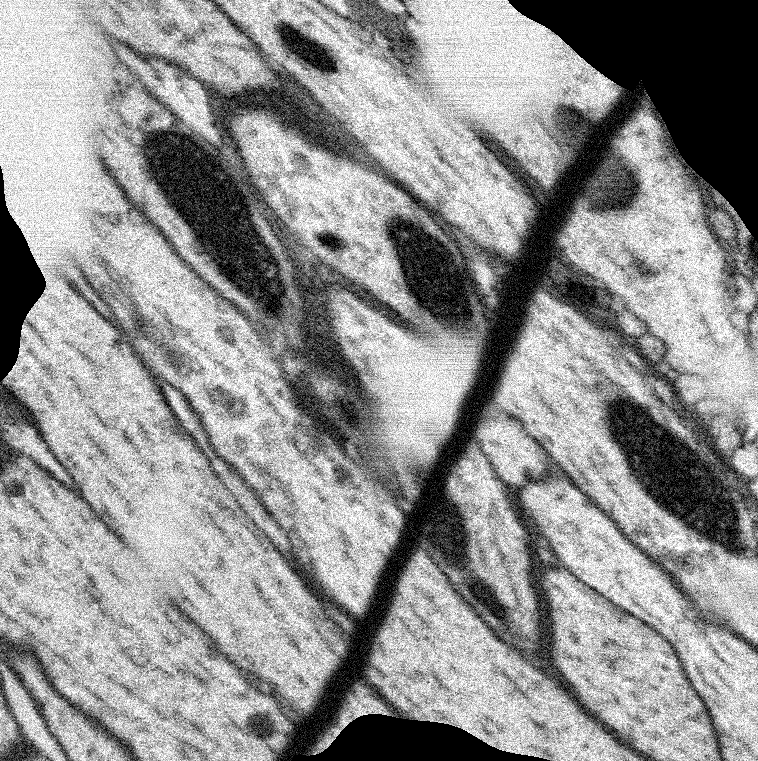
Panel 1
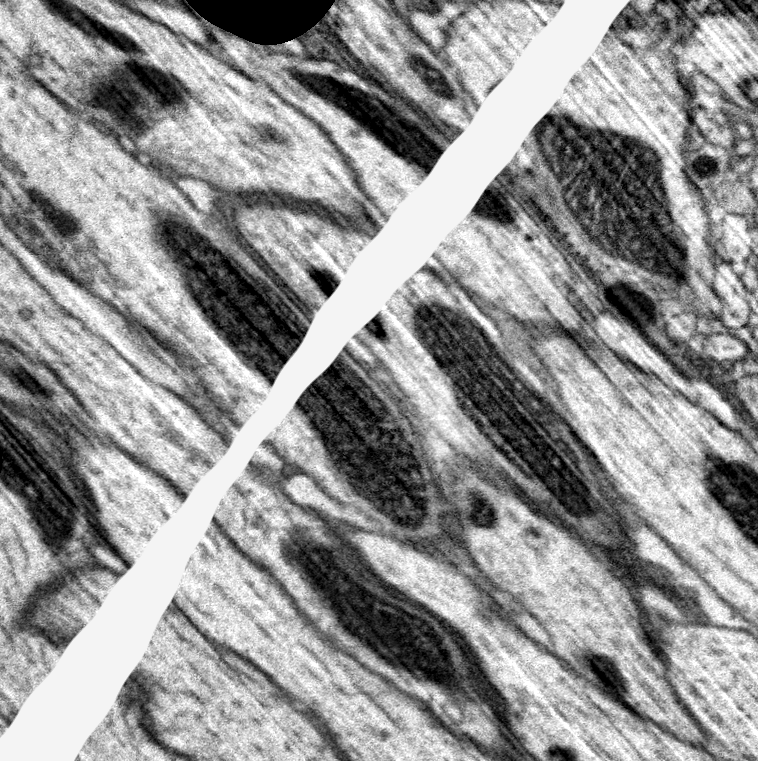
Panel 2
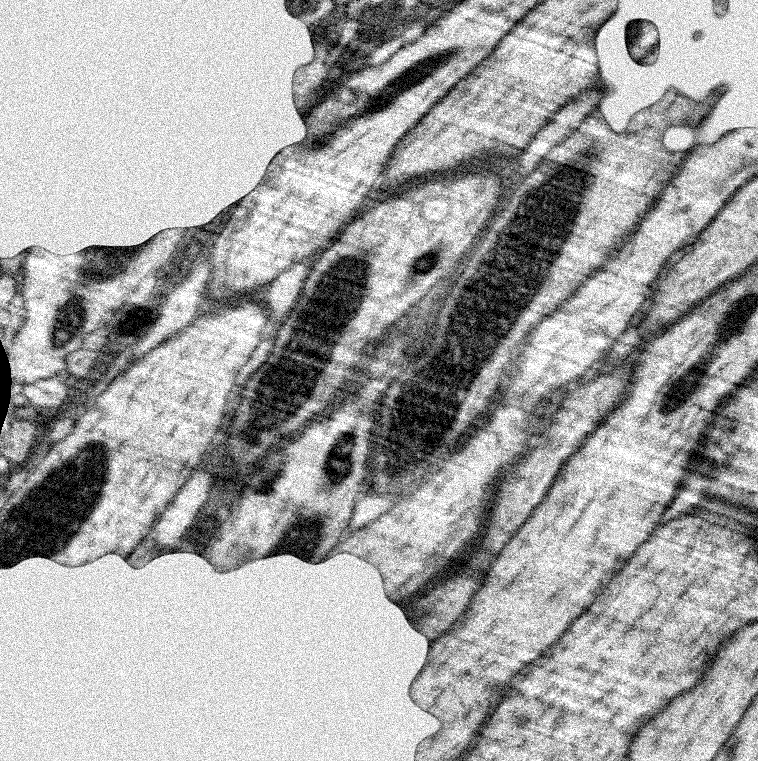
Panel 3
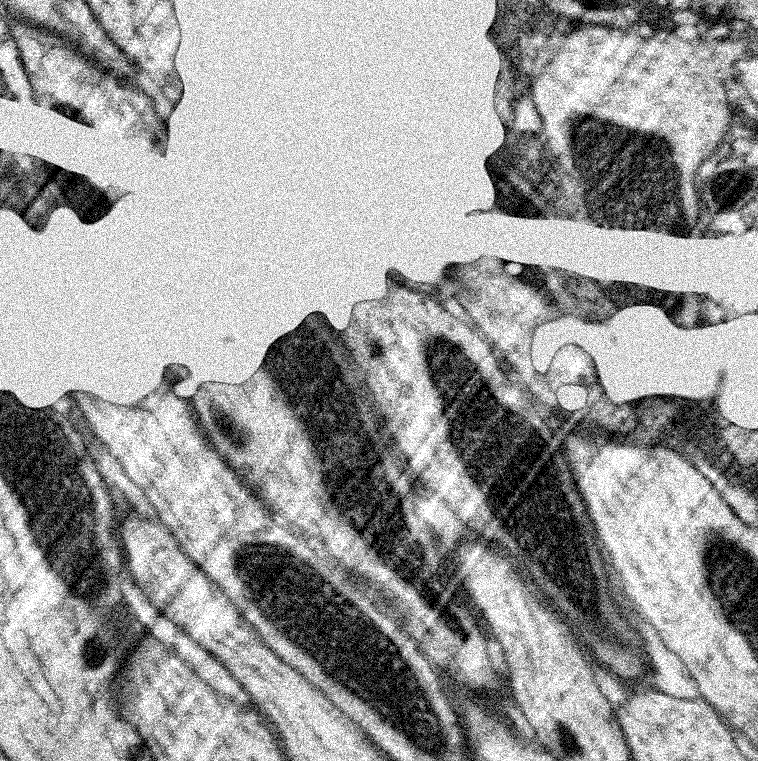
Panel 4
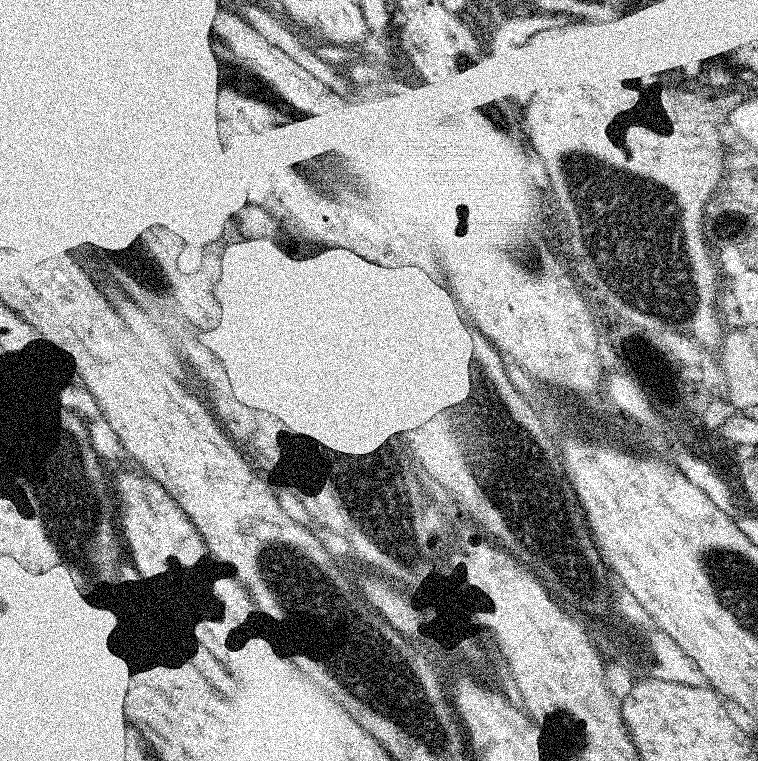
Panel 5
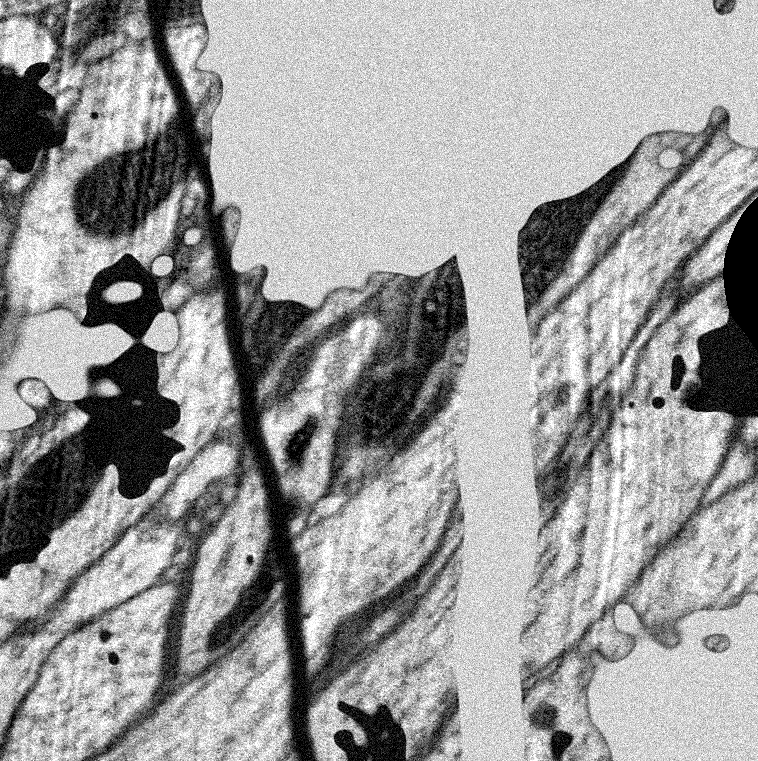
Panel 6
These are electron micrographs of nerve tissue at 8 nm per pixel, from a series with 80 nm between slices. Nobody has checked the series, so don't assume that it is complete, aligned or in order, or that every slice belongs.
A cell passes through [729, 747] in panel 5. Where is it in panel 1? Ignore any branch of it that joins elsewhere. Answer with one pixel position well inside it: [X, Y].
[627, 675]

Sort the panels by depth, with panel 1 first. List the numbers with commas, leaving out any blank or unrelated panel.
1, 6, 3, 2, 5, 4

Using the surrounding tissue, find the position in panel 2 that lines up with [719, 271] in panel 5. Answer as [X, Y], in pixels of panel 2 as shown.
[699, 218]

